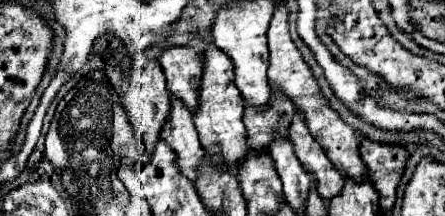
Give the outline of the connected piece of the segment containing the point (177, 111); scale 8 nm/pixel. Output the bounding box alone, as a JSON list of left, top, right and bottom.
[161,95,205,181]

